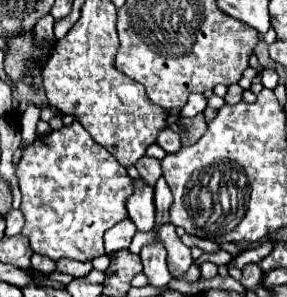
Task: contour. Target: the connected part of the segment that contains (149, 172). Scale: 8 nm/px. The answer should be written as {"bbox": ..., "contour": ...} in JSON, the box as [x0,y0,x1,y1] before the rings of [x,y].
{"bbox":[137,157,162,185],"contour":[[[152,157],[141,158],[141,161],[137,163],[137,171],[141,173],[143,181],[149,185],[155,185],[155,181],[162,176],[162,172],[159,172],[159,161]]]}

